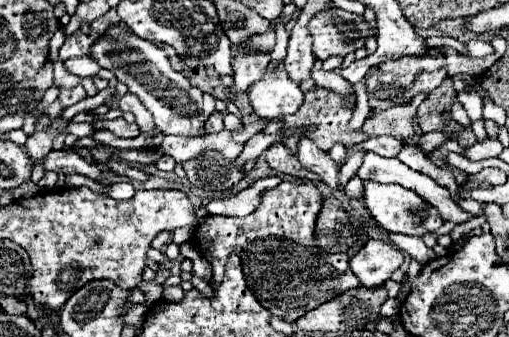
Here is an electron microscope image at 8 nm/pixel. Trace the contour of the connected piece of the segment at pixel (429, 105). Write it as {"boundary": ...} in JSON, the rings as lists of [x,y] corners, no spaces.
{"boundary":[[[447,76],[439,88],[435,88],[425,100],[423,104],[419,104],[417,108],[417,124],[423,132],[443,132],[447,138],[457,136],[457,142],[461,146],[471,146],[475,144],[475,134],[473,130],[469,132],[469,126],[461,126],[451,118],[451,106],[457,98],[457,90],[453,88],[453,80],[451,76]]]}

